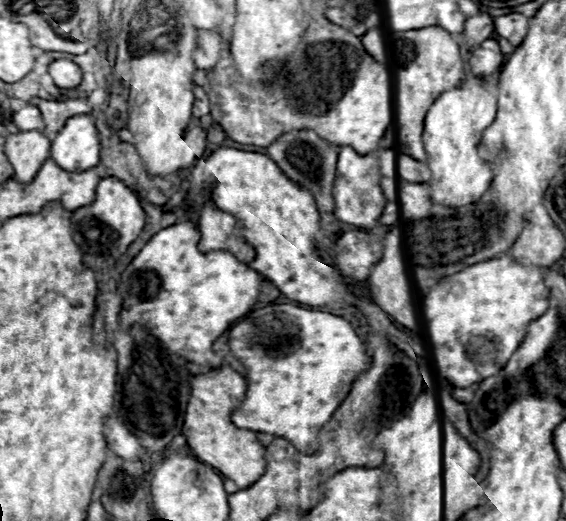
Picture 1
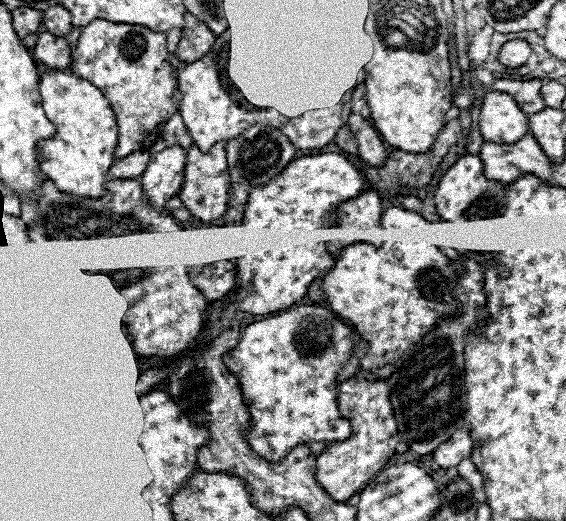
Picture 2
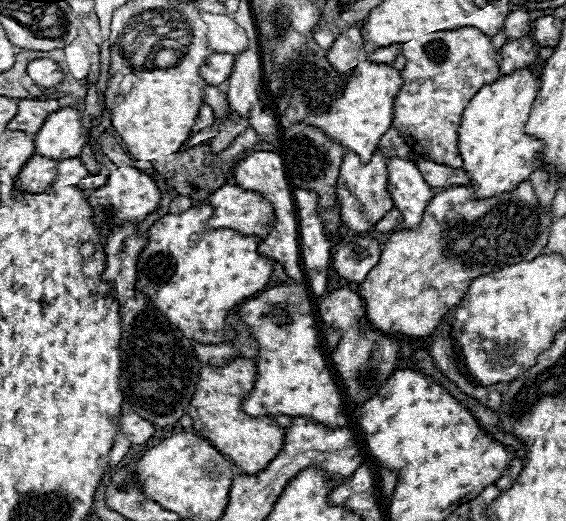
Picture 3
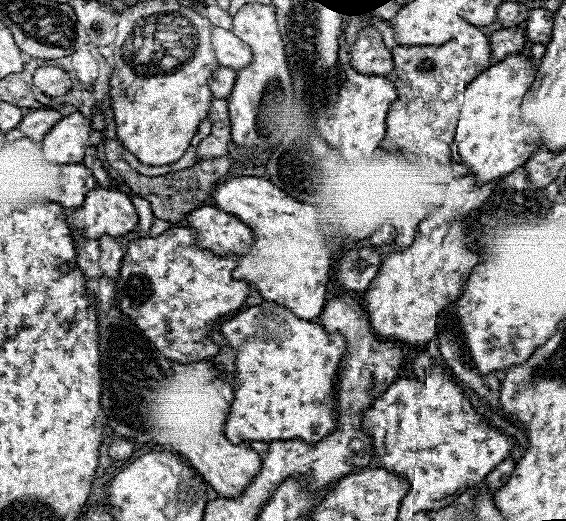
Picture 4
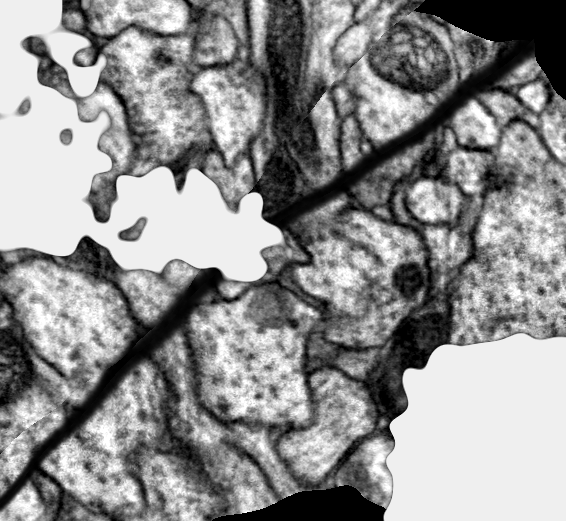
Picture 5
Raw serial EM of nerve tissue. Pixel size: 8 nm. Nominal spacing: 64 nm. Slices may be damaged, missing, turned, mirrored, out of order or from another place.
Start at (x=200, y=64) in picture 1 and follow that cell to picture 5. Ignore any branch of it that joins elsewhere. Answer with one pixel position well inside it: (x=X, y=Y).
(x=343, y=102)

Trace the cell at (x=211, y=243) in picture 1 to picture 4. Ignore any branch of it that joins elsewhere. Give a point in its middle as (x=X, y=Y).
(x=216, y=230)

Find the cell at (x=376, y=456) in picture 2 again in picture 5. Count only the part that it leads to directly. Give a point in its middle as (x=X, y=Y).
(x=342, y=411)

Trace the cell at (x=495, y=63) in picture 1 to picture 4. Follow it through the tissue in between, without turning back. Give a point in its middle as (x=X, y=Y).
(x=507, y=41)

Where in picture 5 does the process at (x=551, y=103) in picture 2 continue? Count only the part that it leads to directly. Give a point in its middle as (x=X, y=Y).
(x=536, y=96)

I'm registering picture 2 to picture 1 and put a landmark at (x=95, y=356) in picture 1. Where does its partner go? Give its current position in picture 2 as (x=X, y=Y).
(x=484, y=355)

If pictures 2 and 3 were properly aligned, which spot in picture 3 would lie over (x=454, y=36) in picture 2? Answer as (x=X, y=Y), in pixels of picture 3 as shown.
(x=104, y=54)

